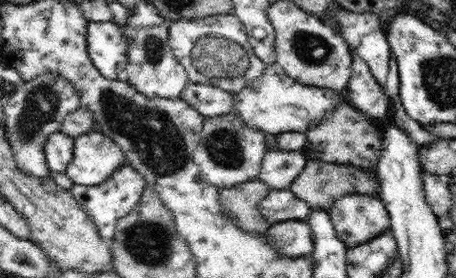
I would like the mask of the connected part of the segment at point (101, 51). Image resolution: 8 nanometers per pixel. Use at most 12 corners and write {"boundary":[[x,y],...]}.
{"boundary":[[113,20],[87,24],[102,76],[126,82],[126,37]]}

